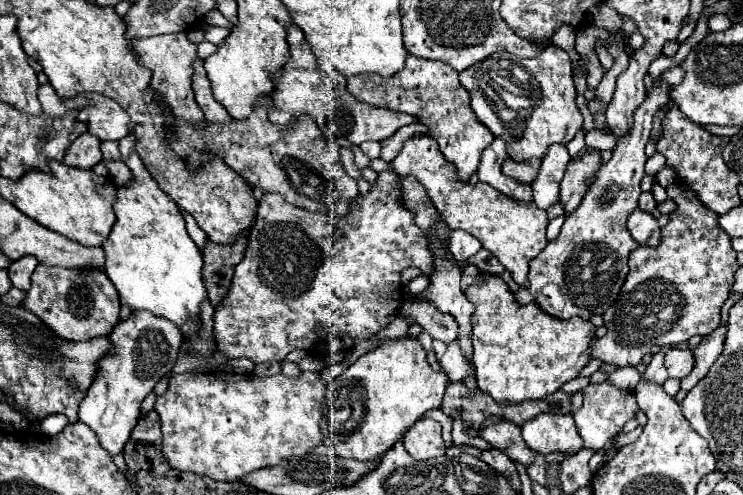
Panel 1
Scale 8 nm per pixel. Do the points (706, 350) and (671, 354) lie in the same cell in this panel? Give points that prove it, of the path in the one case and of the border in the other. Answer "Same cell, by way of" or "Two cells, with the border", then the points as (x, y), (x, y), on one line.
Two cells, with the border (680, 379), (685, 378), (692, 371), (694, 365), (694, 355), (692, 348)

